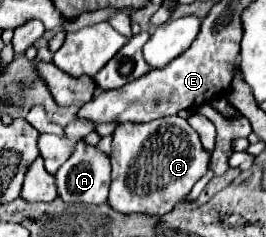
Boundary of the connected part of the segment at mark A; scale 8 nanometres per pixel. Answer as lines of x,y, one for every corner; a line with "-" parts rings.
79,142
71,158
57,170
55,174
57,184
57,196
65,204
83,202
83,204
103,204
107,200
109,184
111,184
111,168
109,168
109,156
99,152
95,146
85,146

